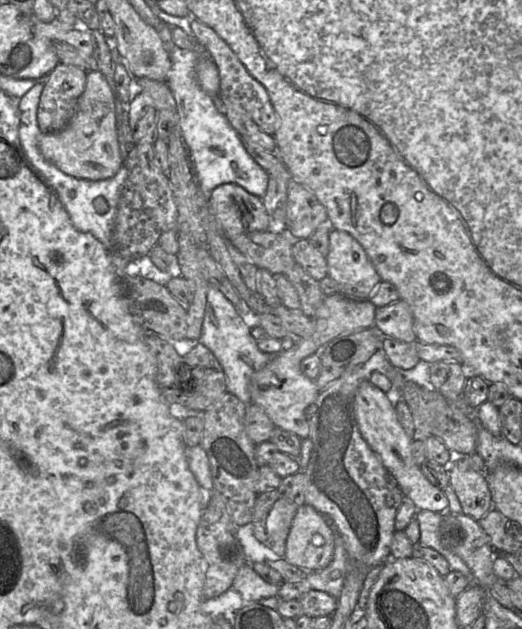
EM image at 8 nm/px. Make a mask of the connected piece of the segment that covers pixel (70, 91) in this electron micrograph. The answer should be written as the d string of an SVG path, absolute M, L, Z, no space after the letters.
M59 63L49 74L42 91L37 122L42 134L56 133L66 128L78 108L86 86L87 71Z

